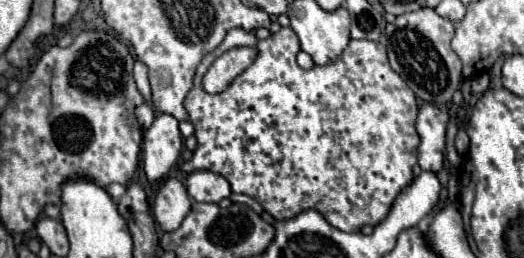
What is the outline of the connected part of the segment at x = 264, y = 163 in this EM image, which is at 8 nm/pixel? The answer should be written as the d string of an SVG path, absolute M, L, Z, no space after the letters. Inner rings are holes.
M232 28L228 32L228 36L224 38L224 42L212 50L210 54L206 54L198 66L198 72L196 72L196 78L194 78L194 86L192 90L188 92L188 96L184 98L184 108L188 112L188 120L192 122L194 130L196 130L196 140L198 140L198 148L196 148L196 156L192 154L192 160L190 162L184 162L180 166L182 172L196 172L196 170L210 170L210 172L216 172L216 174L222 174L228 182L230 182L230 188L232 192L236 194L246 194L246 196L252 196L254 200L258 200L262 204L262 208L274 218L274 220L288 220L288 218L294 218L296 214L304 212L304 210L316 210L320 212L332 226L336 226L338 230L342 232L360 232L362 226L376 226L380 224L396 196L406 188L410 186L410 182L414 180L414 164L416 164L416 154L418 154L418 132L414 128L416 124L416 116L418 116L418 102L416 102L416 96L414 92L408 88L408 84L390 68L390 62L388 62L388 56L386 56L386 48L380 44L380 42L372 42L372 40L350 40L348 48L338 56L336 62L332 62L330 66L312 66L310 70L304 70L298 66L296 62L296 56L300 52L300 42L298 42L298 36L292 28L280 28L276 34L270 34L266 40L258 40L254 32L248 32L244 28ZM238 46L256 46L258 48L258 56L256 60L252 62L252 66L248 66L240 76L236 76L230 86L222 92L222 94L208 94L204 88L202 88L202 76L206 74L206 70L210 68L210 64L222 56L224 52L232 50L232 48L238 48Z

